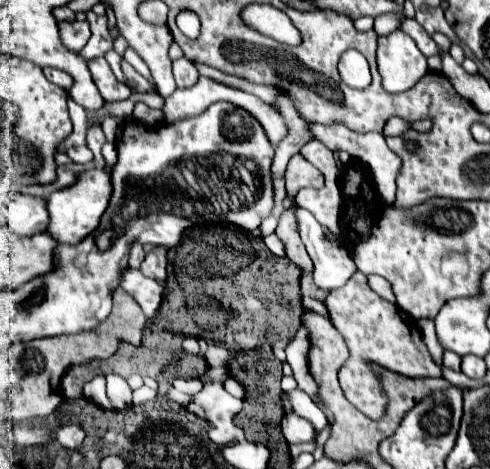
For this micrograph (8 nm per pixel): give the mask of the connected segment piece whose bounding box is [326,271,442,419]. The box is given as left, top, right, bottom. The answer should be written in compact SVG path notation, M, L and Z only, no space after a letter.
M356 271L344 287L334 289L326 299L326 307L330 311L332 325L340 331L350 351L348 361L340 369L340 387L348 401L352 401L352 405L356 405L356 409L360 409L366 417L380 419L388 405L384 387L380 387L380 375L369 374L367 363L376 363L382 369L412 379L442 377L442 369L434 363L430 351L422 343L420 329L414 327L412 317L398 309L398 305L376 295L368 287L364 273Z

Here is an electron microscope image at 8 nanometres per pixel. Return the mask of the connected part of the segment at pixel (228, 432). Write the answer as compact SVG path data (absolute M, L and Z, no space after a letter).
M208 381L196 401L206 411L206 421L210 423L210 439L224 447L244 437L244 431L234 425L234 417L242 411L242 399L230 395L222 381Z

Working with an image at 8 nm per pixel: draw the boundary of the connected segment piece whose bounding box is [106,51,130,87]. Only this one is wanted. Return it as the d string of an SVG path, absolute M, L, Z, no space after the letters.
M108 51L106 53L106 61L110 63L110 69L114 71L114 75L116 75L116 79L120 81L120 83L124 83L126 87L130 87L130 83L128 83L128 79L124 77L124 73L122 73L122 69L120 69L120 61L122 61L122 57L116 53L116 51Z

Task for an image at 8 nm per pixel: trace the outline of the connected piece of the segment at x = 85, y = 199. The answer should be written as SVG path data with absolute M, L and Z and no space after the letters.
M88 169L80 173L76 183L72 183L70 187L58 189L48 197L48 211L50 211L48 233L58 243L78 243L100 225L100 217L104 215L104 209L108 207L110 197L112 197L112 183L110 183L108 171Z

